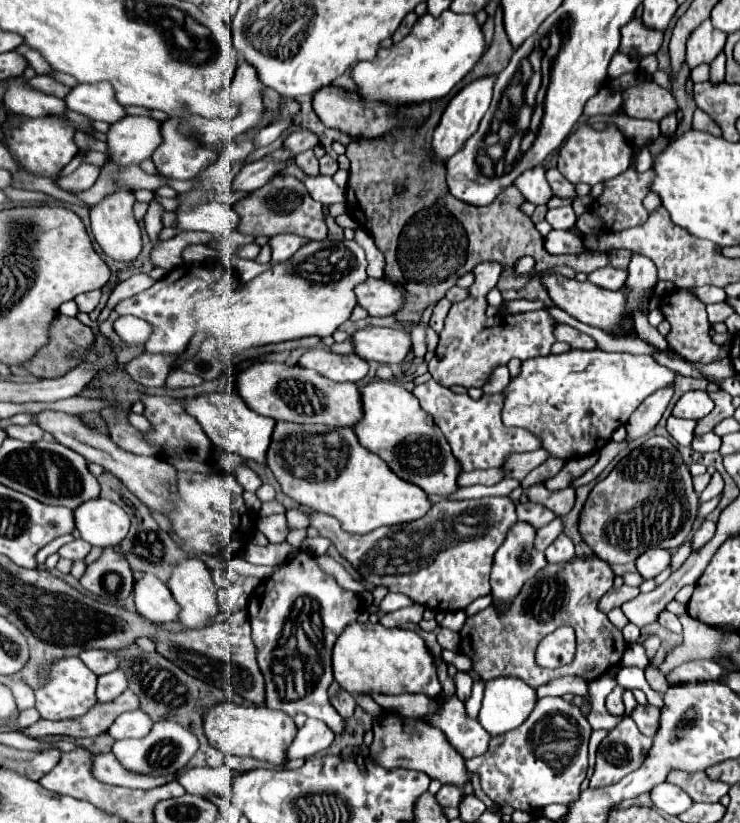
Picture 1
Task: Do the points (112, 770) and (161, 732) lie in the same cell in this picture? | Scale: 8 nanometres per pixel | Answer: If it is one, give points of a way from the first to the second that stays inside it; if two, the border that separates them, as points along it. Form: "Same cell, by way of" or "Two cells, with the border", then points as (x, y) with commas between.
Two cells, with the border (111, 752), (127, 770), (137, 774), (164, 776), (173, 775), (175, 772), (181, 771)

